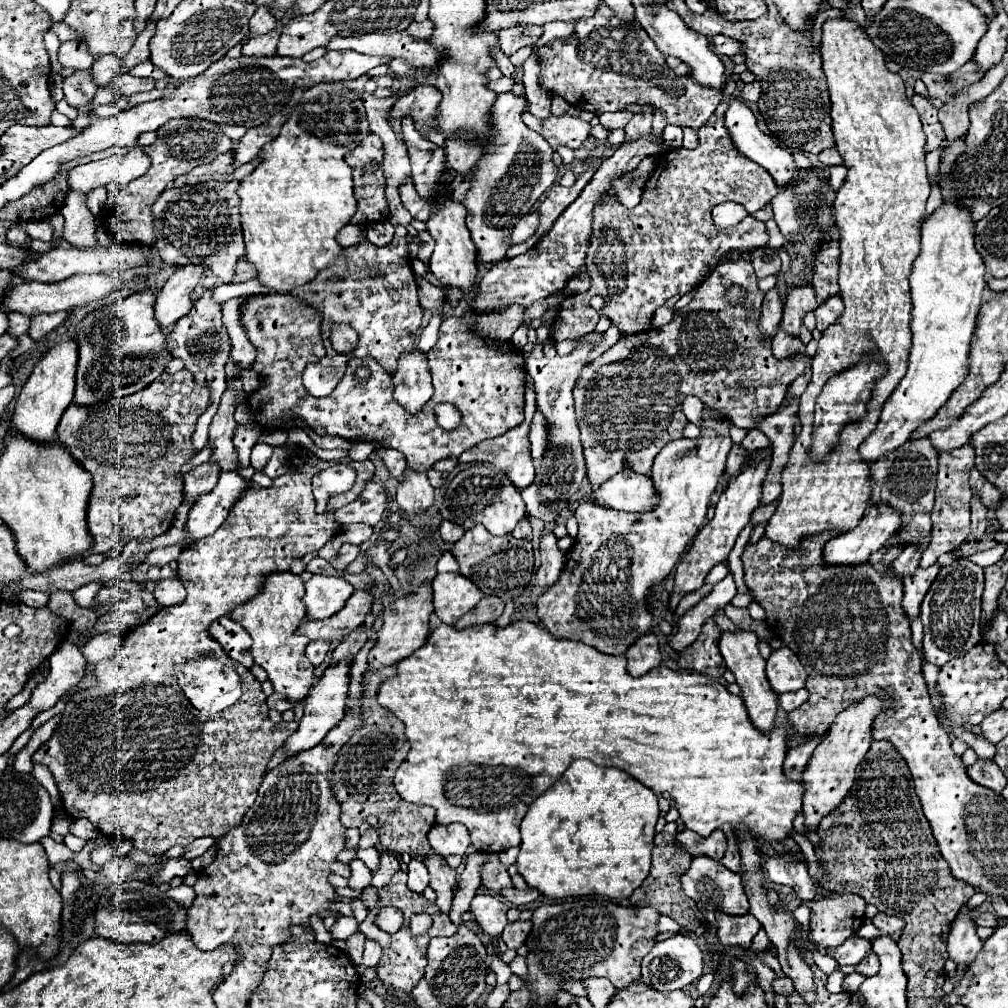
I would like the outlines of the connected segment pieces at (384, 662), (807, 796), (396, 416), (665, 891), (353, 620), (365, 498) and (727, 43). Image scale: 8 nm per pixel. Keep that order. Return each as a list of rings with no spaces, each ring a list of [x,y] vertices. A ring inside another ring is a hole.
[[[422,584],[416,594],[404,596],[392,602],[392,612],[384,612],[384,626],[378,632],[376,646],[368,654],[368,670],[380,670],[384,666],[394,666],[402,658],[408,658],[414,654],[420,646],[424,646],[430,628],[428,628],[428,618],[432,614],[432,586]]]
[[[868,696],[858,704],[848,706],[844,712],[840,712],[826,734],[826,738],[816,746],[814,754],[810,756],[810,762],[806,764],[806,770],[802,772],[802,784],[804,784],[804,832],[812,832],[818,828],[820,820],[828,816],[832,810],[838,808],[838,804],[846,798],[850,792],[854,778],[856,778],[856,768],[866,756],[870,742],[872,742],[872,722],[880,710],[884,710],[886,704],[878,696]]]
[[[274,292],[274,294],[266,294],[266,296],[250,296],[250,298],[246,300],[246,304],[242,306],[242,324],[244,324],[244,330],[246,330],[248,338],[250,338],[250,342],[252,342],[252,344],[256,346],[256,350],[258,350],[258,358],[256,358],[256,362],[254,362],[252,368],[262,376],[262,386],[260,386],[254,394],[250,394],[250,410],[252,410],[252,416],[254,416],[254,422],[256,422],[256,424],[262,426],[262,422],[264,422],[264,430],[282,428],[288,420],[300,418],[300,420],[304,420],[316,434],[322,434],[322,436],[324,436],[324,434],[334,434],[334,436],[346,438],[346,440],[350,440],[350,442],[380,442],[384,448],[396,448],[396,450],[400,450],[400,452],[406,456],[408,468],[410,468],[410,470],[426,472],[426,470],[430,470],[438,460],[442,460],[442,458],[458,458],[464,450],[468,450],[468,448],[480,444],[480,442],[486,440],[486,438],[496,438],[496,436],[504,434],[506,430],[512,430],[512,428],[520,426],[522,420],[524,420],[524,392],[526,392],[526,366],[522,366],[522,362],[524,362],[524,352],[518,350],[512,342],[508,342],[508,346],[506,346],[506,342],[502,342],[502,340],[492,340],[492,338],[482,338],[482,336],[478,336],[476,330],[474,330],[474,318],[470,316],[470,312],[466,312],[466,314],[460,316],[460,318],[458,318],[458,316],[446,318],[446,320],[442,322],[442,326],[439,328],[438,341],[434,348],[430,350],[430,354],[428,354],[428,358],[430,358],[430,372],[432,372],[432,384],[434,384],[434,396],[432,396],[432,400],[424,406],[424,410],[420,410],[420,412],[414,414],[414,416],[410,416],[408,412],[404,412],[404,408],[392,398],[392,376],[390,376],[386,370],[382,370],[382,366],[380,366],[374,358],[350,358],[344,378],[338,382],[338,386],[332,390],[330,396],[324,396],[324,398],[314,398],[314,396],[310,396],[310,394],[306,392],[304,384],[302,384],[302,372],[304,372],[304,368],[306,368],[310,362],[318,362],[320,358],[324,358],[324,346],[322,346],[322,338],[320,338],[320,314],[318,314],[314,308],[310,308],[310,306],[302,304],[300,300],[296,300],[294,296],[290,296],[290,294],[276,294],[276,292]],[[362,366],[370,370],[370,378],[368,378],[368,380],[358,380],[358,376],[356,376],[356,370],[362,368]],[[440,402],[448,402],[448,404],[452,404],[452,406],[456,406],[456,408],[460,410],[462,420],[460,420],[460,426],[458,426],[458,428],[454,428],[454,430],[442,430],[442,428],[438,426],[436,414],[434,414],[434,406],[440,404]]]
[[[670,822],[664,826],[662,832],[658,832],[654,836],[654,850],[652,850],[652,868],[648,878],[642,882],[640,888],[636,888],[630,896],[630,904],[632,906],[652,906],[656,908],[660,914],[674,918],[682,930],[692,932],[696,926],[706,926],[706,920],[702,916],[702,912],[694,906],[694,900],[686,898],[682,884],[680,884],[680,876],[690,868],[692,856],[682,848],[682,846],[674,846],[674,836],[676,836],[676,824]]]
[[[356,590],[346,606],[336,612],[330,618],[324,620],[312,620],[312,622],[302,622],[302,626],[296,630],[298,634],[314,640],[338,640],[348,636],[352,630],[360,628],[364,624],[364,616],[370,612],[370,604],[372,604],[372,594],[364,592],[364,590]]]
[[[368,482],[366,490],[358,496],[358,500],[354,500],[352,504],[348,504],[336,512],[336,520],[340,524],[364,522],[364,524],[376,526],[384,516],[386,500],[388,500],[386,490],[376,482]]]
[[[712,36],[712,50],[720,56],[734,56],[734,54],[740,54],[740,44],[734,42],[732,38],[726,38],[726,36]]]

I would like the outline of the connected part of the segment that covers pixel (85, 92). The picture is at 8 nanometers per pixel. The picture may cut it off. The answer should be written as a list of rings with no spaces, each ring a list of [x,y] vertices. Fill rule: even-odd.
[[[76,70],[72,76],[64,78],[64,98],[70,106],[82,108],[94,96],[94,82],[90,80],[90,70]]]

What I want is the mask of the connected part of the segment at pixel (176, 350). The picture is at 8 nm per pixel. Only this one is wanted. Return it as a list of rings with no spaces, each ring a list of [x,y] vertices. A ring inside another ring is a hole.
[[[204,290],[204,294],[194,302],[192,310],[176,322],[174,330],[168,334],[168,350],[170,350],[170,354],[174,358],[184,360],[186,370],[190,370],[192,374],[196,374],[196,372],[204,372],[206,374],[206,384],[210,388],[212,404],[198,418],[198,426],[196,426],[196,432],[194,432],[194,448],[202,450],[208,444],[210,418],[216,414],[220,396],[226,390],[224,366],[226,366],[228,356],[230,356],[230,336],[226,332],[226,326],[222,324],[222,306],[212,298],[212,290]]]

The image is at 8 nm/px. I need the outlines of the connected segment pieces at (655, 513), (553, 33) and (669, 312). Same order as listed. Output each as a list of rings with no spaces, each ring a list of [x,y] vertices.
[[[704,408],[698,438],[674,440],[658,452],[652,468],[652,482],[660,494],[660,504],[656,510],[632,514],[596,506],[590,502],[578,504],[574,516],[580,524],[580,532],[574,540],[574,546],[566,552],[566,568],[560,580],[554,586],[546,588],[536,604],[538,618],[552,636],[584,642],[604,654],[618,656],[624,654],[636,638],[652,628],[652,614],[646,610],[646,592],[670,574],[690,540],[704,526],[710,496],[716,490],[720,476],[724,474],[726,458],[734,444],[730,438],[730,426],[732,422],[726,420],[722,414],[714,412],[712,408]]]
[[[552,22],[552,24],[546,24],[544,26],[544,34],[538,40],[538,44],[534,46],[534,50],[538,50],[540,46],[544,46],[546,42],[550,42],[554,38],[566,38],[566,36],[570,36],[572,34],[572,26],[574,26],[574,22]]]
[[[662,306],[662,308],[658,308],[656,310],[656,314],[654,314],[654,328],[660,328],[660,326],[664,326],[664,324],[668,324],[670,320],[672,320],[672,316],[674,316],[674,308],[666,308],[666,306]]]

